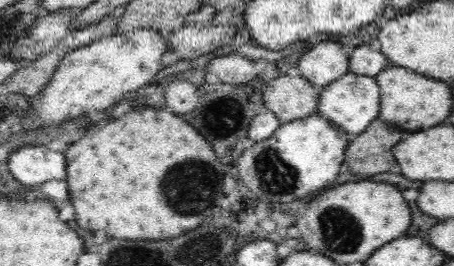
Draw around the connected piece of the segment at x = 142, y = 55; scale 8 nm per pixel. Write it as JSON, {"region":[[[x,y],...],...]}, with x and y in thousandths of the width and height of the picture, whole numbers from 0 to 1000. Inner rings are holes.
{"region":[[[304,105],[271,128],[260,117],[198,158],[189,173],[150,195],[128,241],[115,297],[101,312],[97,342],[70,372],[66,417],[57,417],[48,470],[62,489],[90,481],[106,466],[130,466],[145,451],[161,451],[174,432],[203,414],[229,421],[269,383],[269,365],[286,342],[324,342],[326,312],[348,282],[357,259],[357,222],[372,207],[370,150],[337,109]]]}

